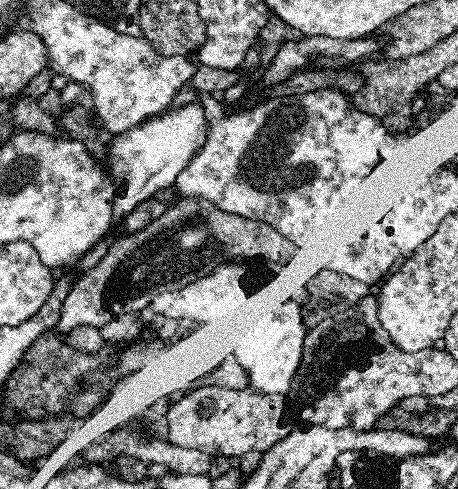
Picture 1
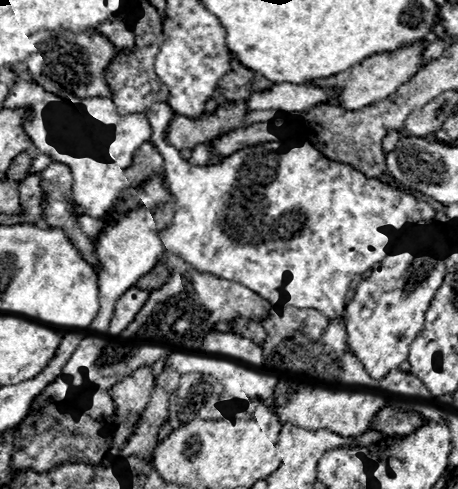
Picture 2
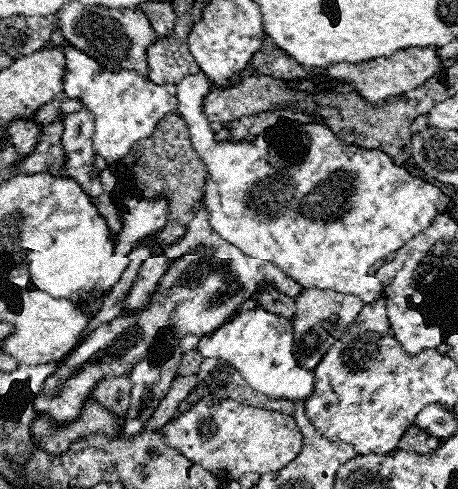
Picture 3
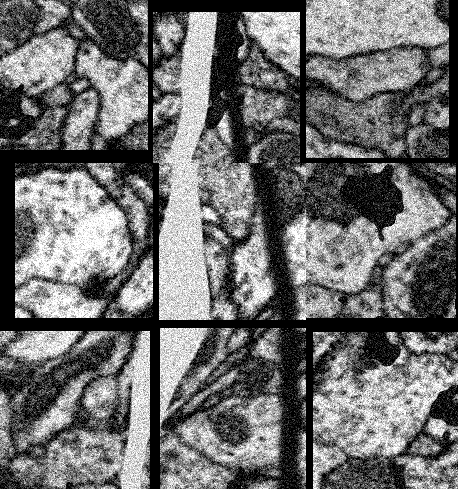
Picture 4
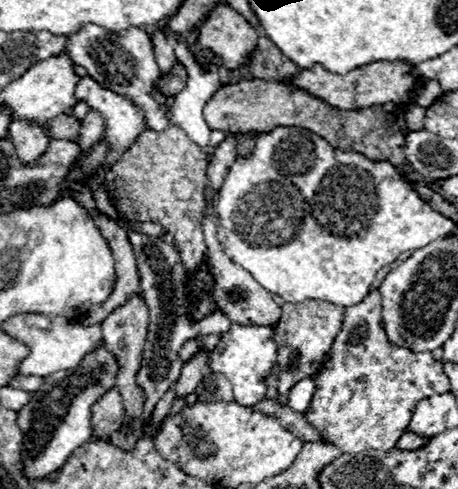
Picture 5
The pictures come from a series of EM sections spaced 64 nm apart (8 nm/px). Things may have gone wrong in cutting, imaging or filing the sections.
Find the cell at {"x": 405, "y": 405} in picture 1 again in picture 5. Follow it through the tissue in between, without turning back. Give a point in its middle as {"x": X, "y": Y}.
{"x": 440, "y": 413}

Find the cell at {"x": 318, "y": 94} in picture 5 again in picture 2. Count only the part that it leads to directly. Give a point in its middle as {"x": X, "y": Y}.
{"x": 374, "y": 80}

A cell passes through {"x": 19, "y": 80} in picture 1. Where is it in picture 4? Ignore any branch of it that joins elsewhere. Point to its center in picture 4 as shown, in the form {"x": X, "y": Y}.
{"x": 45, "y": 62}

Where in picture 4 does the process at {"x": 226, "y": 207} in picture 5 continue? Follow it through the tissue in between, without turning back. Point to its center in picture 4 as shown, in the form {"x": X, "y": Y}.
{"x": 305, "y": 188}

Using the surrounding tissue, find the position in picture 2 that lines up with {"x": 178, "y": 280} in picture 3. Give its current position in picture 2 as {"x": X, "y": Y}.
{"x": 148, "y": 324}

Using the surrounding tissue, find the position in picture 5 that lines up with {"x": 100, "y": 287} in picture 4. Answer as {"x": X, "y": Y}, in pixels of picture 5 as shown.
{"x": 86, "y": 317}

